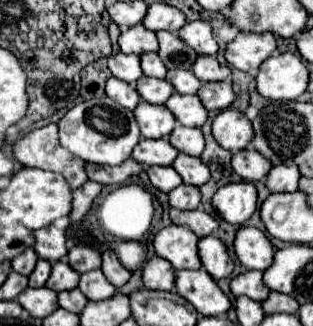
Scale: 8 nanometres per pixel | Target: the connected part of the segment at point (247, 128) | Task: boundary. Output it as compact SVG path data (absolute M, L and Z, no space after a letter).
M226 108L214 118L212 136L222 148L230 152L238 152L242 148L248 148L248 144L254 138L254 130L252 130L252 122L242 112L234 108Z

